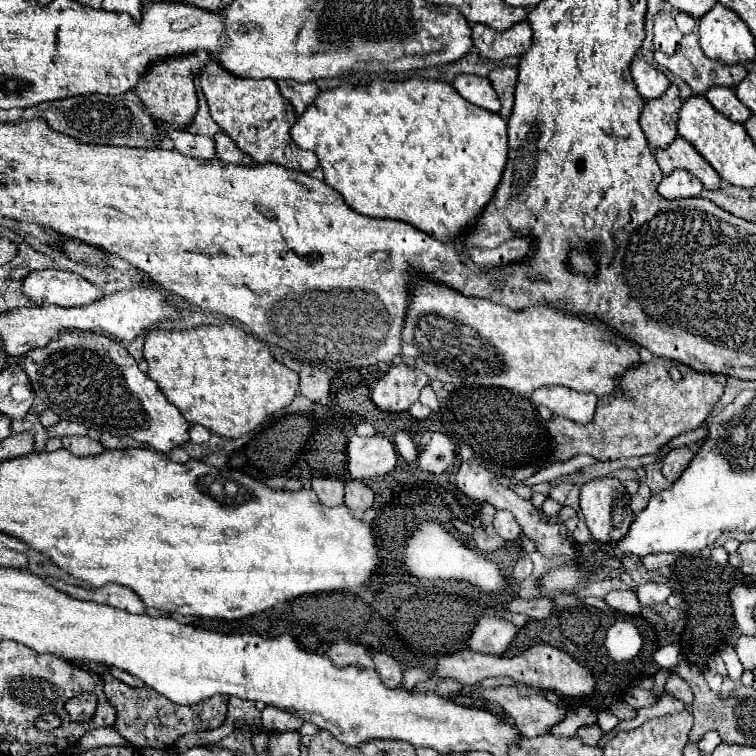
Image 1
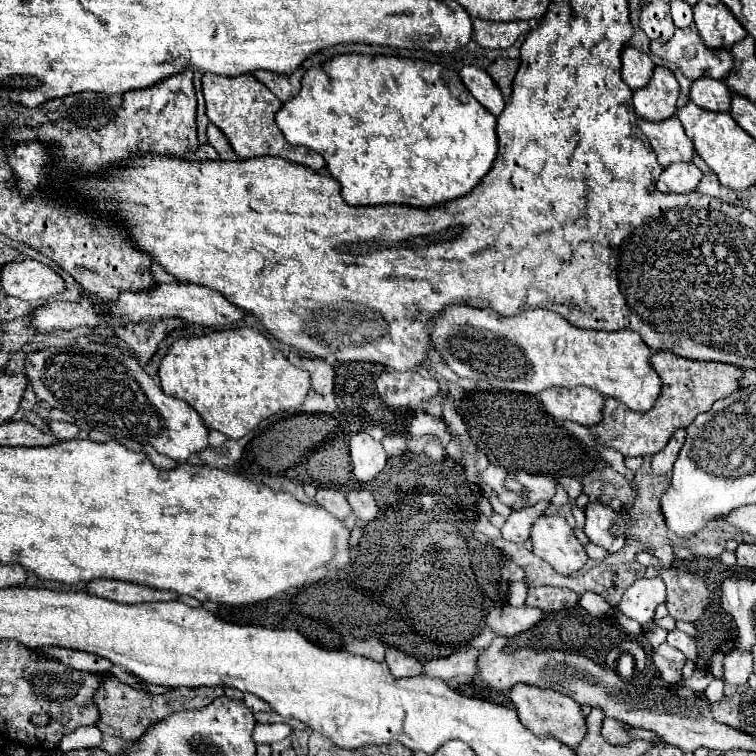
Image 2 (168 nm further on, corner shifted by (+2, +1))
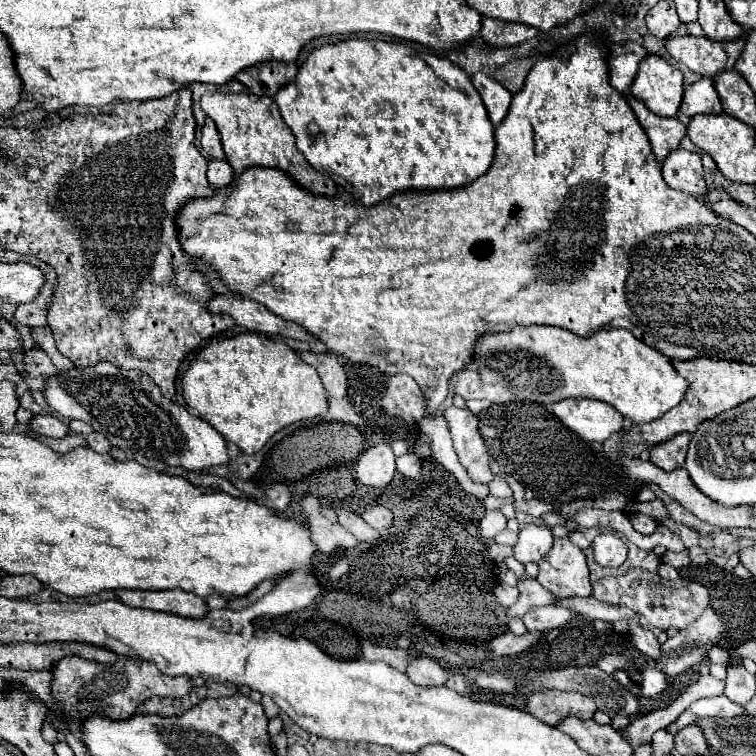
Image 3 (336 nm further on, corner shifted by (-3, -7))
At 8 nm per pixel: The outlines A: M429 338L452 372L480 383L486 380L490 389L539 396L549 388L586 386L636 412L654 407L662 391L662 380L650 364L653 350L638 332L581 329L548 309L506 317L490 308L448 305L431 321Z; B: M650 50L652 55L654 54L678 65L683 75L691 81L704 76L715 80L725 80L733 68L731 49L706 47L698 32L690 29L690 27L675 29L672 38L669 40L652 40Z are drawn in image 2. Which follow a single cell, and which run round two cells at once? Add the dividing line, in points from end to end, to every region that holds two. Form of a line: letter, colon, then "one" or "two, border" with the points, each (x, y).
A: one
B: one

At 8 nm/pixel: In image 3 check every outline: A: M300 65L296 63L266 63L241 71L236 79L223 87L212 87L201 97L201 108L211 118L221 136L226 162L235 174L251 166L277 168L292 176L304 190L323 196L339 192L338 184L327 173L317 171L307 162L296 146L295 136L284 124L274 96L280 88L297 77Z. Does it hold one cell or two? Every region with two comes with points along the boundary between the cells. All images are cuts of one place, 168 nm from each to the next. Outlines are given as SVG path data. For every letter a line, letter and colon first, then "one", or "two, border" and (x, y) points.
A: two, border (235, 79), (243, 83), (251, 92), (273, 98)

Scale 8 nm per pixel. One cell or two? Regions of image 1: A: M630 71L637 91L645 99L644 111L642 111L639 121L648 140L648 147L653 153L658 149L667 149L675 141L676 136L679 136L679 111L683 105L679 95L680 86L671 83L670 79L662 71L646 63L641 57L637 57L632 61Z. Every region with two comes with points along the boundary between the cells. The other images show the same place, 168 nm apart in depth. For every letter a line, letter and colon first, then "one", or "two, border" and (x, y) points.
A: two, border (672, 83), (662, 94), (645, 101)

